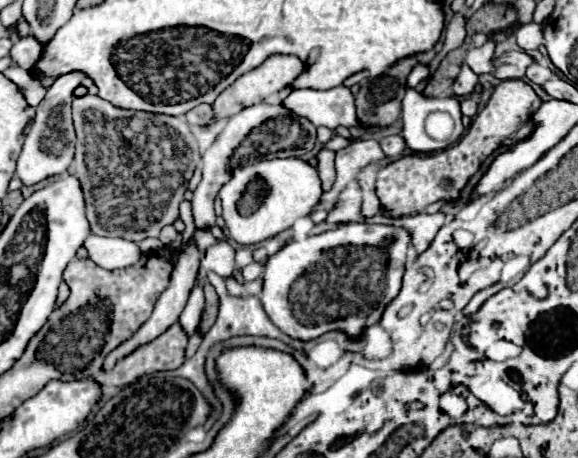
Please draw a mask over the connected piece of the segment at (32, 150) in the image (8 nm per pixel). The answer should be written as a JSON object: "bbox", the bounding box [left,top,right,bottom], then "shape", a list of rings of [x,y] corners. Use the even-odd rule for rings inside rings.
{"bbox":[16,72,98,186],"shape":[[[66,72],[66,76],[58,76],[58,80],[54,80],[54,84],[48,88],[46,98],[38,104],[34,124],[24,140],[24,146],[22,146],[22,152],[18,158],[18,166],[16,166],[16,174],[24,186],[34,186],[50,176],[66,174],[66,170],[74,158],[74,144],[76,144],[72,112],[70,112],[72,92],[78,84],[84,84],[84,82],[90,82],[90,92],[98,92],[96,84],[84,72]]]}

